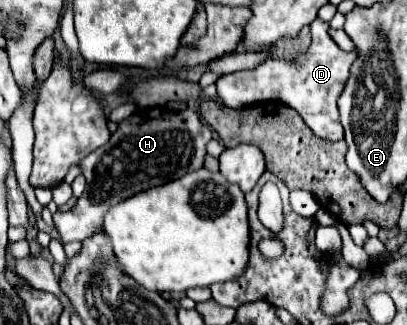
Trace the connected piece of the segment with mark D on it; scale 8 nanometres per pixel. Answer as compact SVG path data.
M319 17L310 24L310 31L311 47L297 61L267 59L255 69L235 71L219 77L215 85L223 105L237 109L253 103L263 103L263 101L281 101L293 107L317 137L327 141L343 139L343 127L339 123L339 111L337 111L337 97L345 87L349 67L355 61L355 51L351 53L341 51L327 33L329 23L321 21Z

